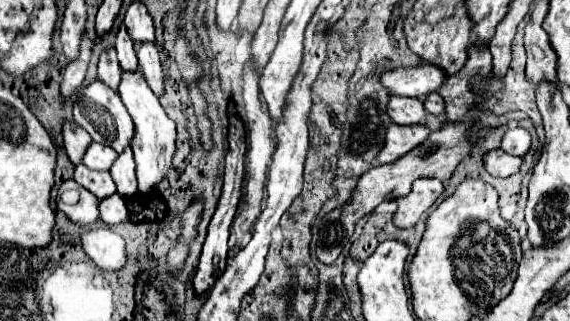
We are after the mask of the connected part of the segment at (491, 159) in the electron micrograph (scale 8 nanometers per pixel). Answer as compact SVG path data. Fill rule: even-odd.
M493 149L493 151L485 153L483 161L485 161L485 169L493 177L503 177L503 179L517 173L521 169L521 165L523 165L523 157L509 155L503 149Z

